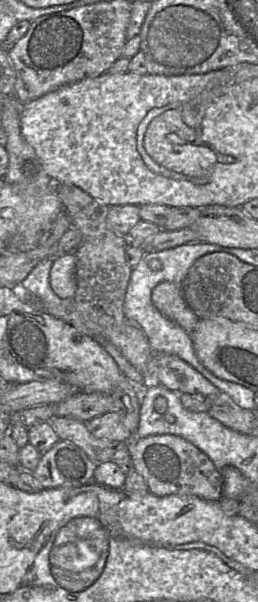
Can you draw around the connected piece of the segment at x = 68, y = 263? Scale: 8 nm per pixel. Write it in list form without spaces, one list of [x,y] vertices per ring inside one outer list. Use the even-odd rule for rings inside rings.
[[[73,254],[56,257],[50,270],[50,286],[62,299],[73,299],[76,293],[76,258]]]

